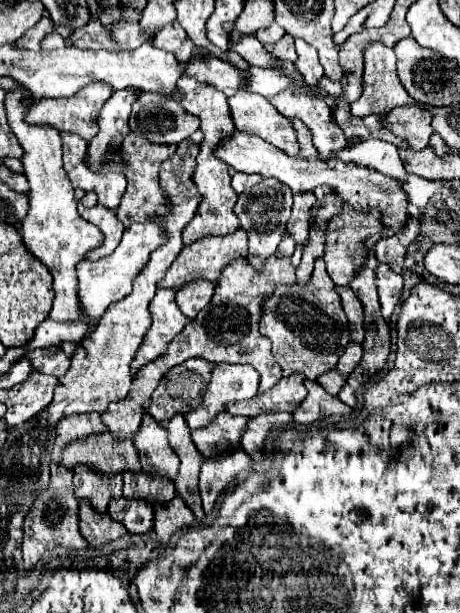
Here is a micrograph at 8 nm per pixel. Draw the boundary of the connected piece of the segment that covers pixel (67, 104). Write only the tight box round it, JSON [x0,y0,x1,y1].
[24,84,112,140]

